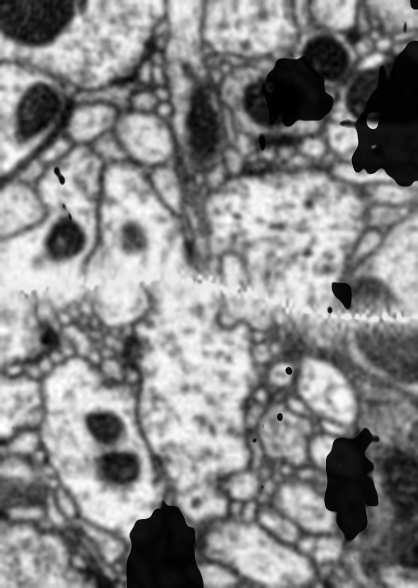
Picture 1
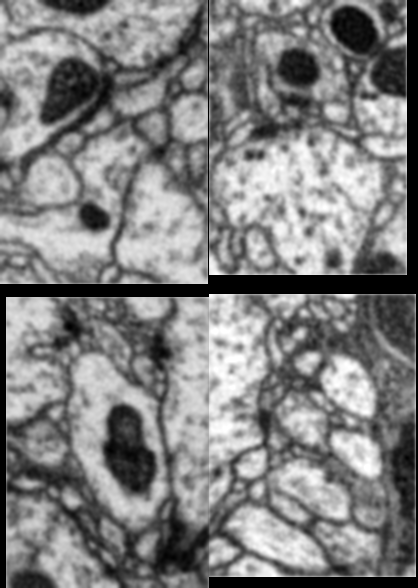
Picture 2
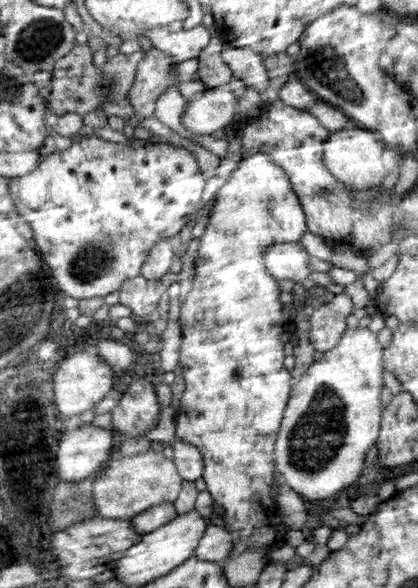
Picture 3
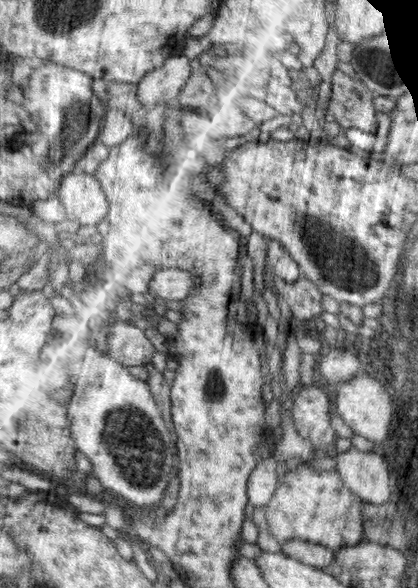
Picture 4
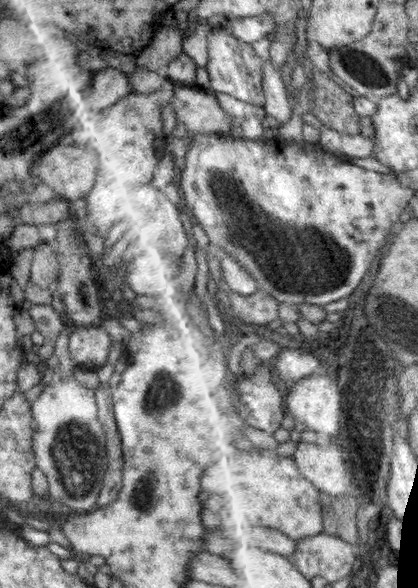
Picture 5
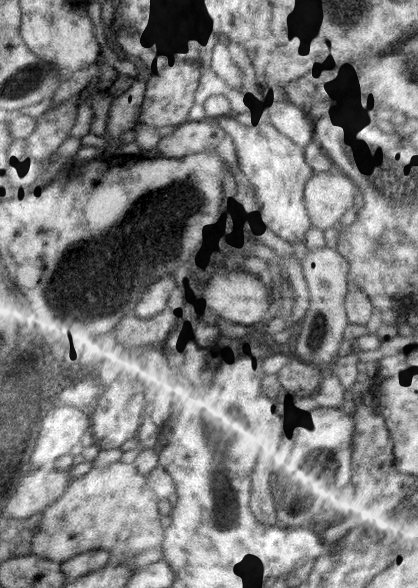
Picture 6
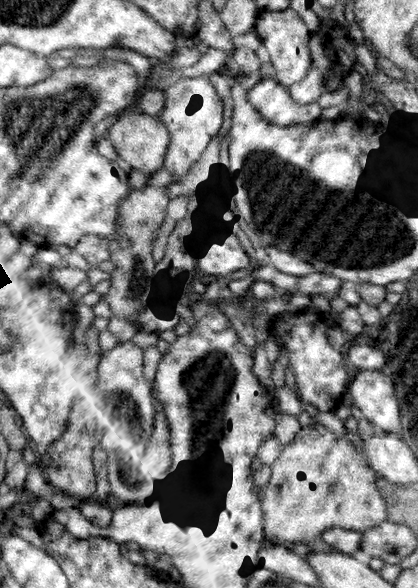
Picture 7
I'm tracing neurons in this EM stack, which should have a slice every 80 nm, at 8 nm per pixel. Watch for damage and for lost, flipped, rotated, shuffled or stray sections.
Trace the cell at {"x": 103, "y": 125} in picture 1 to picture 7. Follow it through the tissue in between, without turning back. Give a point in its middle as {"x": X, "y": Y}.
{"x": 240, "y": 15}

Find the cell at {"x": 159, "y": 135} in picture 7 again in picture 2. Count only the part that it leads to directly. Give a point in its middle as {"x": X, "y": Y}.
{"x": 49, "y": 180}

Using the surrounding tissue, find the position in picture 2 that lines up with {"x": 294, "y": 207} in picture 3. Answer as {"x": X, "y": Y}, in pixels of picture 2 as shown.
{"x": 127, "y": 239}

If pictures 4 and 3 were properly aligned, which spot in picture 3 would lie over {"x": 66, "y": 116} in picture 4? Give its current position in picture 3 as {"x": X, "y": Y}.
{"x": 334, "y": 67}

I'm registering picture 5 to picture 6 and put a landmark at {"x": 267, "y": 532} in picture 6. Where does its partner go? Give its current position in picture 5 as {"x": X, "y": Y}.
{"x": 105, "y": 512}

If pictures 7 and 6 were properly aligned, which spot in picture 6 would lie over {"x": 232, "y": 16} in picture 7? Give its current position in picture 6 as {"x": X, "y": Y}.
{"x": 224, "y": 61}

